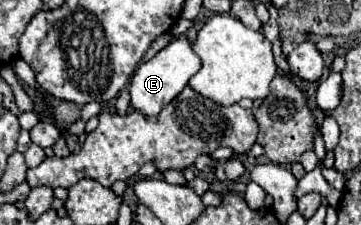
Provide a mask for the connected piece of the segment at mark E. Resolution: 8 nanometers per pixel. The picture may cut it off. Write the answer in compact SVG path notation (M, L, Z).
M173 38L161 52L157 52L151 60L137 66L137 70L131 76L131 108L145 114L145 116L157 116L163 106L167 106L189 82L193 74L201 68L201 60L197 54L193 54L191 42L185 38Z

